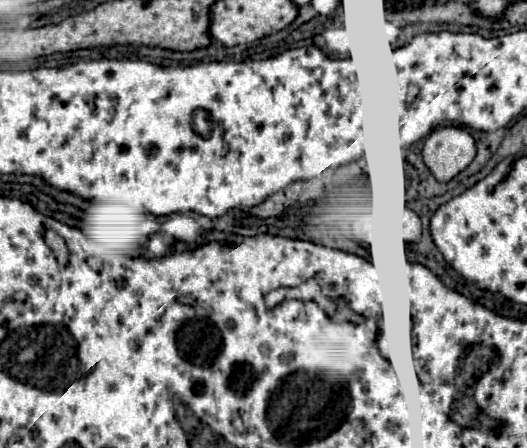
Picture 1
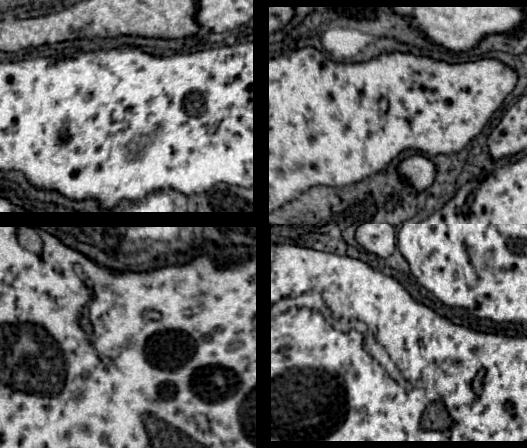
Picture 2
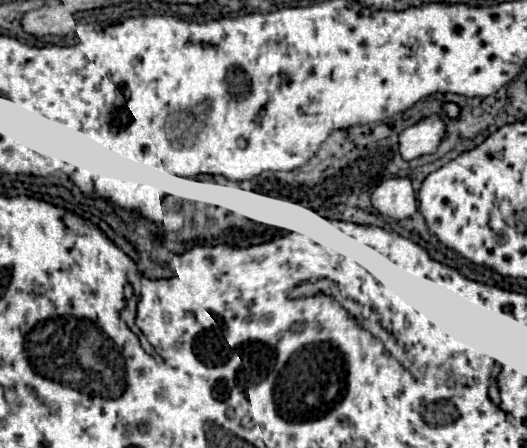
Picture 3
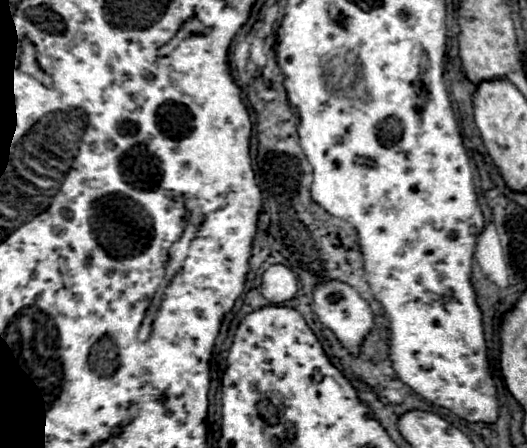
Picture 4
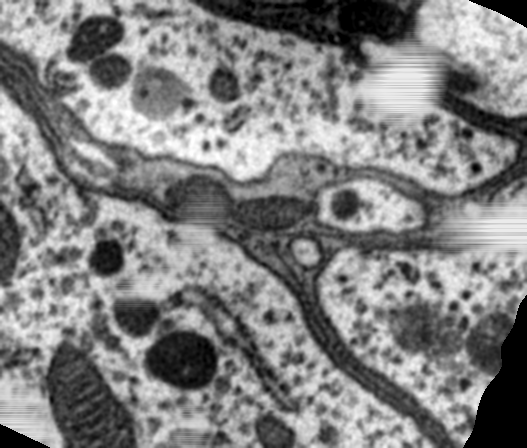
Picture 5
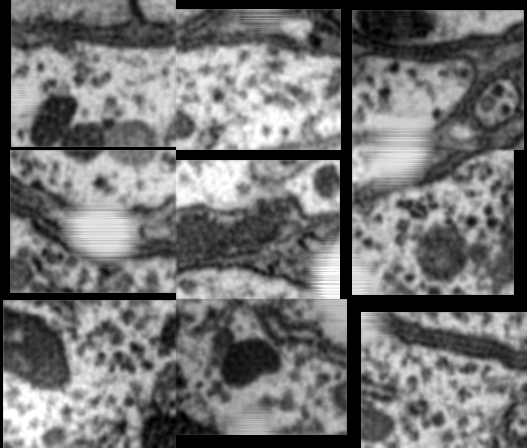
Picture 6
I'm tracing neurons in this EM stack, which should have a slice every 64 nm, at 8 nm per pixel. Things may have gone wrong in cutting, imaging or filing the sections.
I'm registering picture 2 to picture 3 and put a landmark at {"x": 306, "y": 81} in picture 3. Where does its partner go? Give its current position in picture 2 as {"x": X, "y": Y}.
{"x": 275, "y": 131}

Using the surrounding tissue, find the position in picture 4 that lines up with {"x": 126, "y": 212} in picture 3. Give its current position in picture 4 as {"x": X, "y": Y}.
{"x": 287, "y": 19}

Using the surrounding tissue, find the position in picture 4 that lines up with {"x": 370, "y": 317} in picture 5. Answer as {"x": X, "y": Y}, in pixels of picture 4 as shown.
{"x": 257, "y": 364}

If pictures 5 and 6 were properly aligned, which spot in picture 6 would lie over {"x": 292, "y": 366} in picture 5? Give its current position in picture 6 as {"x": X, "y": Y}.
{"x": 367, "y": 354}

